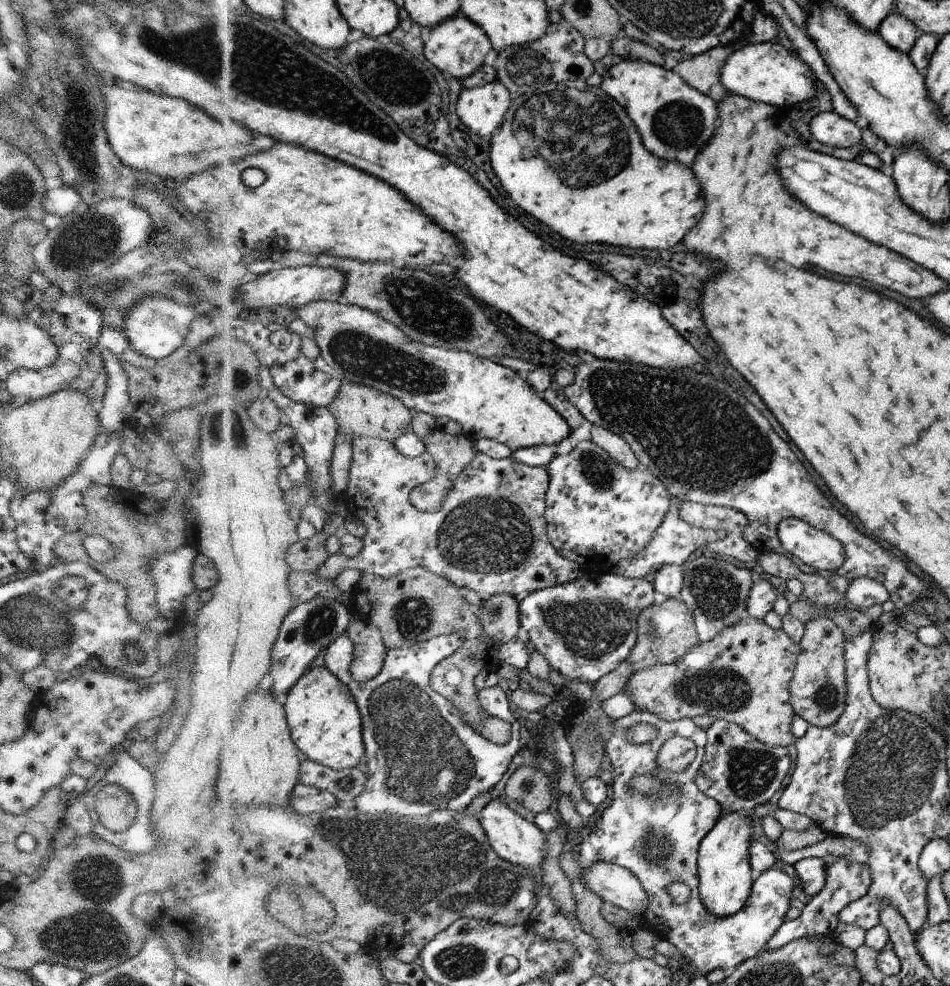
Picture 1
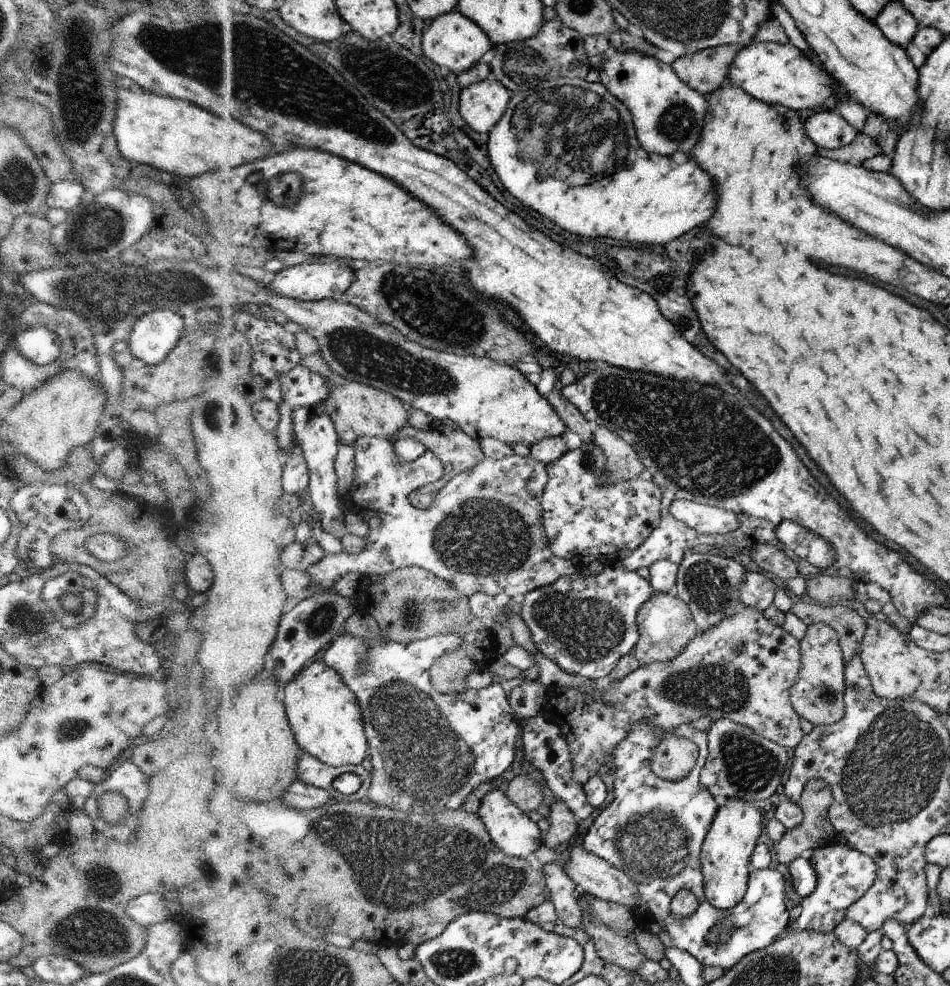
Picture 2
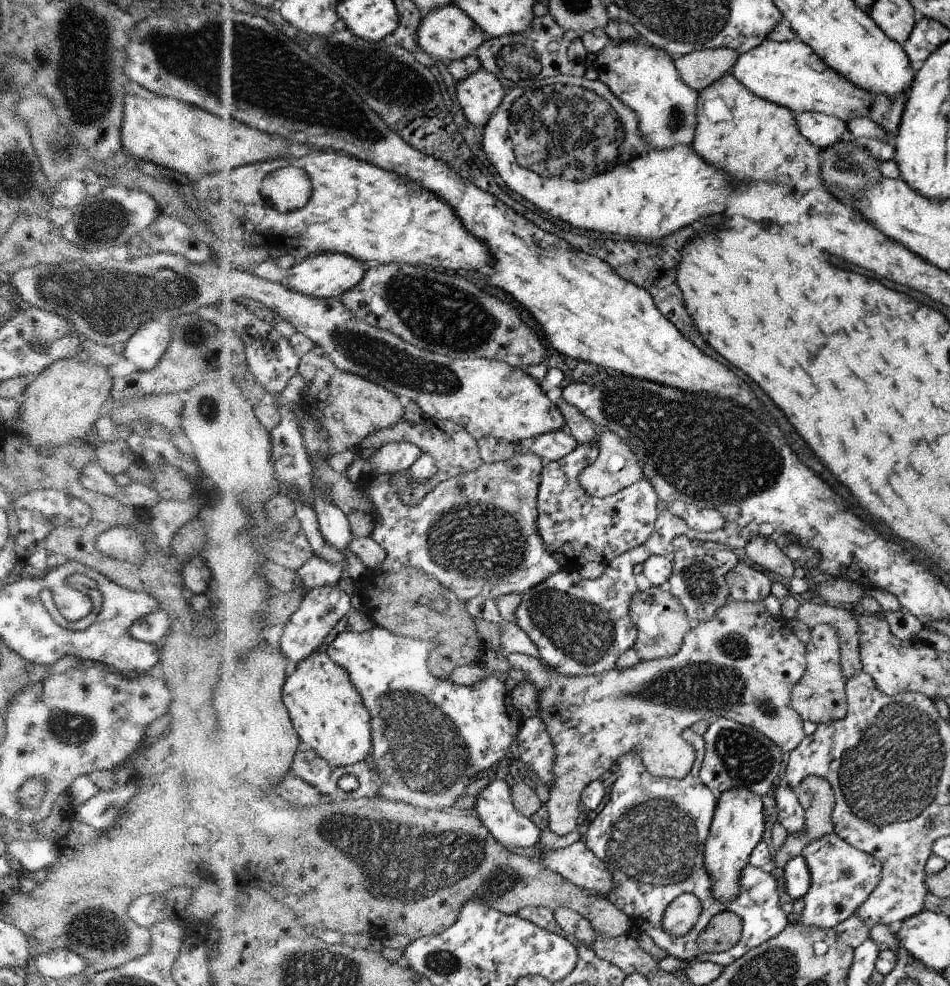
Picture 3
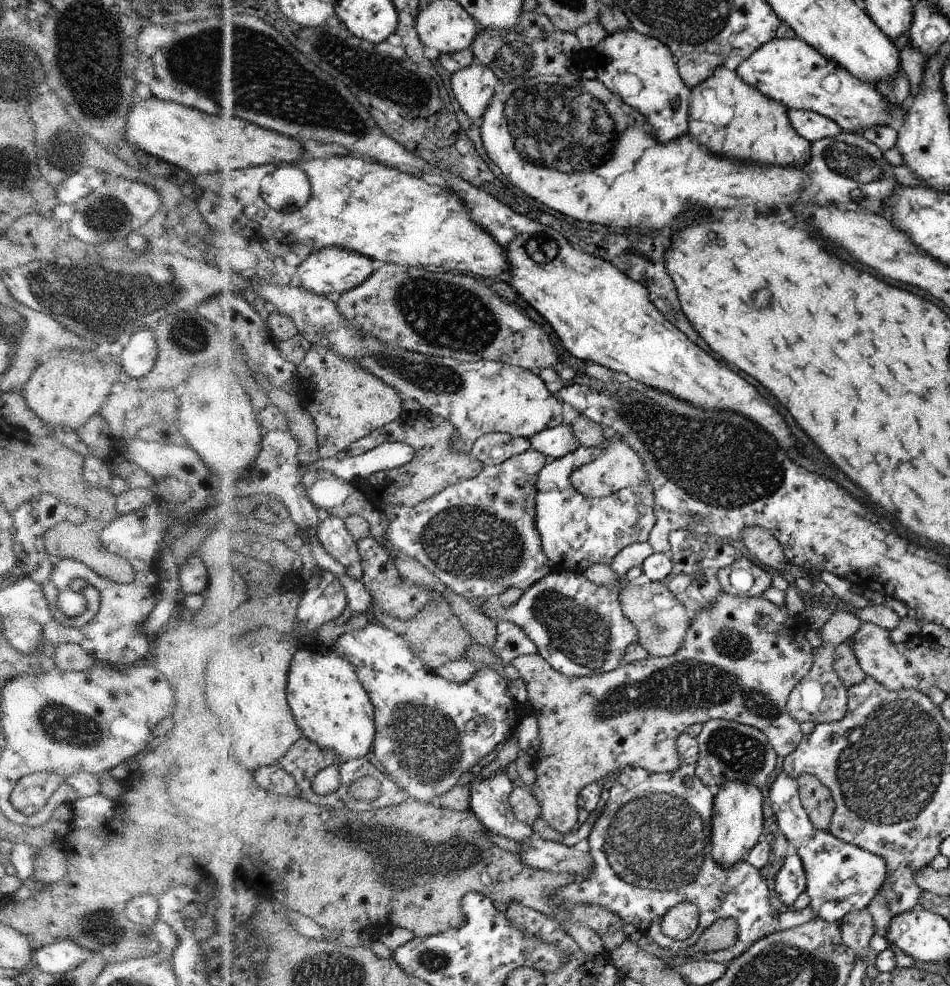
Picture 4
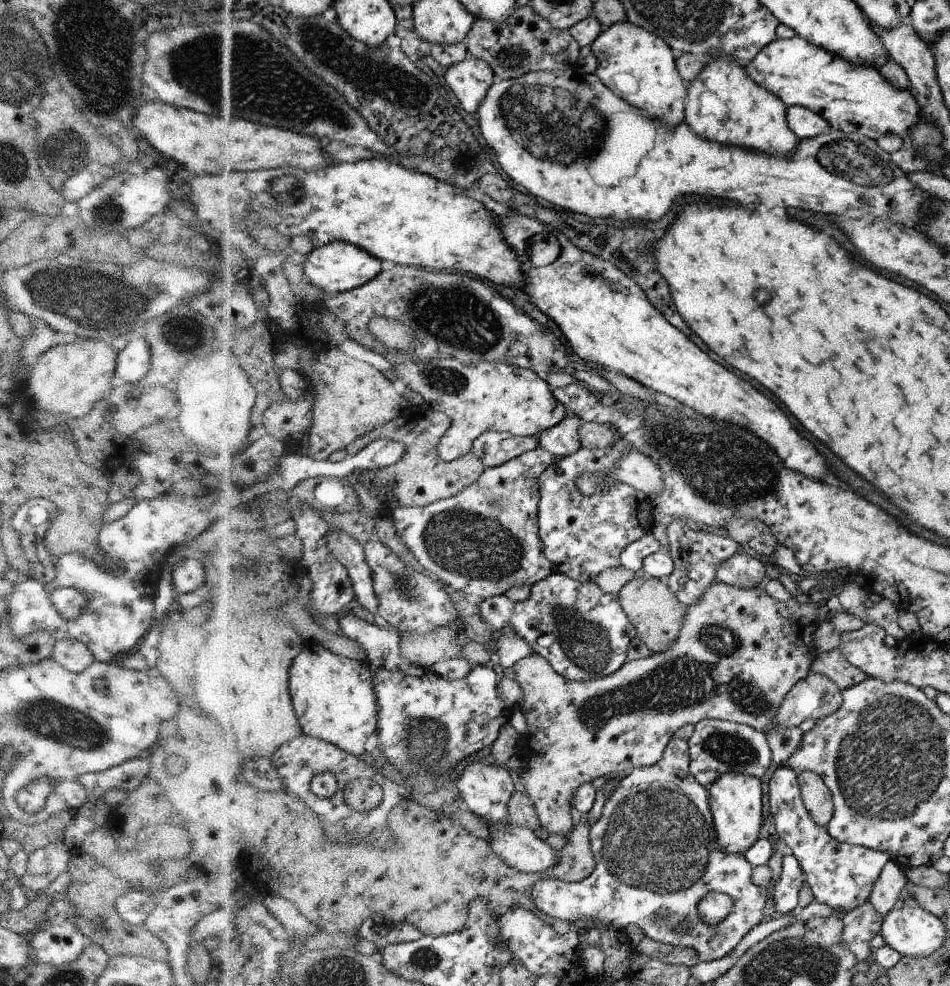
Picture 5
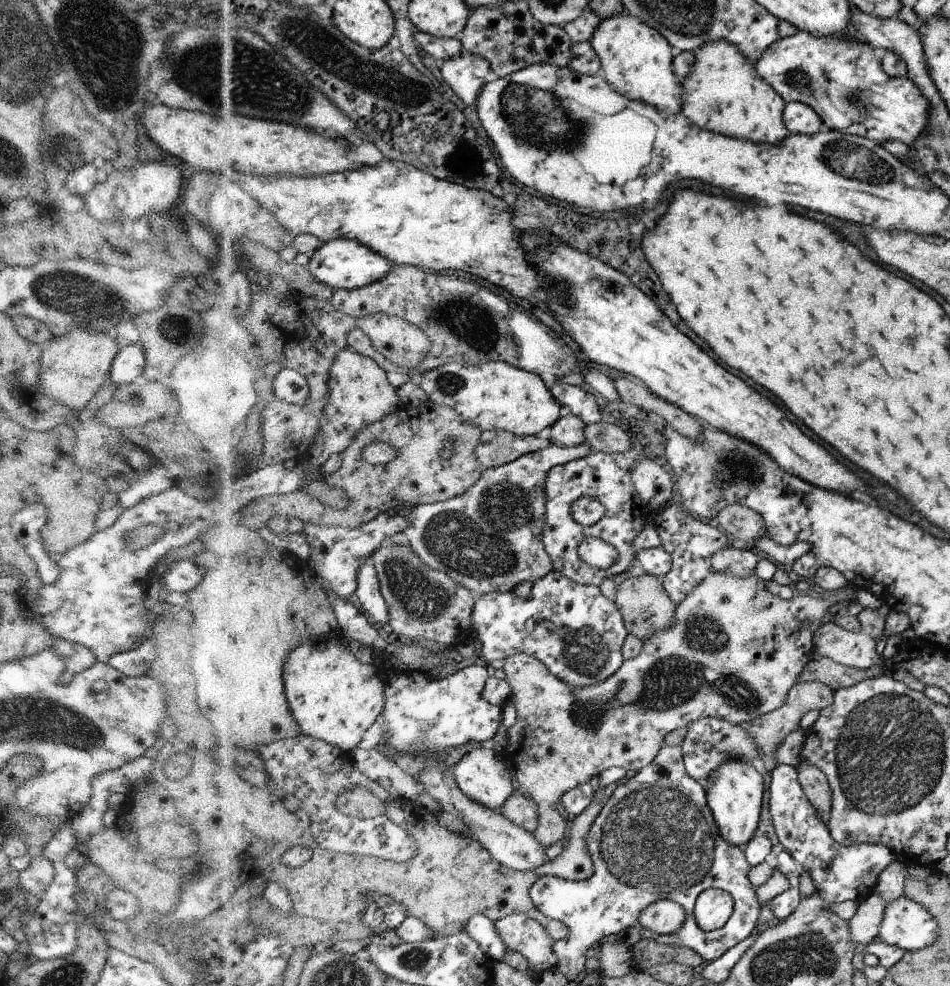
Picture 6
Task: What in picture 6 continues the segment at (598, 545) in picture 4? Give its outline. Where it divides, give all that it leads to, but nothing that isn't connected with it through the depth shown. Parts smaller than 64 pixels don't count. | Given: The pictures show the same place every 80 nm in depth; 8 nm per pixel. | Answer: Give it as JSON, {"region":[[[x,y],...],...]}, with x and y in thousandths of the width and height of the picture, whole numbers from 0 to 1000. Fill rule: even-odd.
{"region":[[[668,455],[651,459],[624,459],[597,471],[583,473],[583,477],[579,477],[579,489],[575,489],[575,501],[579,501],[579,509],[574,512],[572,545],[574,558],[582,570],[582,579],[594,582],[604,591],[632,595],[638,586],[653,583],[663,576],[667,569],[669,547],[687,525],[685,512],[669,507],[669,497],[663,485],[663,479],[665,475],[669,475],[669,469],[676,469],[678,465],[681,465],[680,460]],[[611,504],[622,504],[636,512],[637,520],[627,531],[613,533],[604,528],[601,513]],[[615,546],[634,546],[636,550],[644,552],[651,560],[651,568],[636,578],[619,574],[608,564],[608,552]]]}

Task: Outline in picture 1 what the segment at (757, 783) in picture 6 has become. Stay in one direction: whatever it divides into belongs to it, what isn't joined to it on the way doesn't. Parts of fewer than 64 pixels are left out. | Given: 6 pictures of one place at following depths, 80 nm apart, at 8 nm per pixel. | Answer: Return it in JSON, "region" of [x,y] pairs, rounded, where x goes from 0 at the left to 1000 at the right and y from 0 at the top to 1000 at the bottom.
{"region":[[[775,823],[759,827],[749,844],[738,854],[735,878],[737,909],[742,920],[753,930],[765,930],[776,926],[792,906],[793,882],[789,882],[789,852],[792,832]]]}

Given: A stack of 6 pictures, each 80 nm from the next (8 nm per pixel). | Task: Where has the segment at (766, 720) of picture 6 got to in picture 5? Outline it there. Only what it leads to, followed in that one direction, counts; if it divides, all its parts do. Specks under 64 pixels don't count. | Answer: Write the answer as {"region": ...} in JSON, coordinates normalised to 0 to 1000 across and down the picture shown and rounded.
{"region":[[[854,682],[835,698],[817,730],[823,738],[835,738],[852,728],[857,731],[872,728],[886,718],[886,703],[878,690]]]}

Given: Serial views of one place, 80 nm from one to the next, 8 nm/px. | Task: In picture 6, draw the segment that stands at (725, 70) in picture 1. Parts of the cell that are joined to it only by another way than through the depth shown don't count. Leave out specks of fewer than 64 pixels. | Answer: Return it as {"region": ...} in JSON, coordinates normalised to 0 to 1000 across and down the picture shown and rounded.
{"region":[[[841,30],[834,37],[822,38],[814,43],[795,67],[797,74],[815,88],[827,104],[842,102],[854,108],[866,122],[867,128],[875,133],[897,134],[929,148],[935,143],[947,143],[959,149],[978,131],[982,109],[965,84],[958,78],[938,78],[933,75],[926,61],[926,53],[909,40],[889,42]]]}

